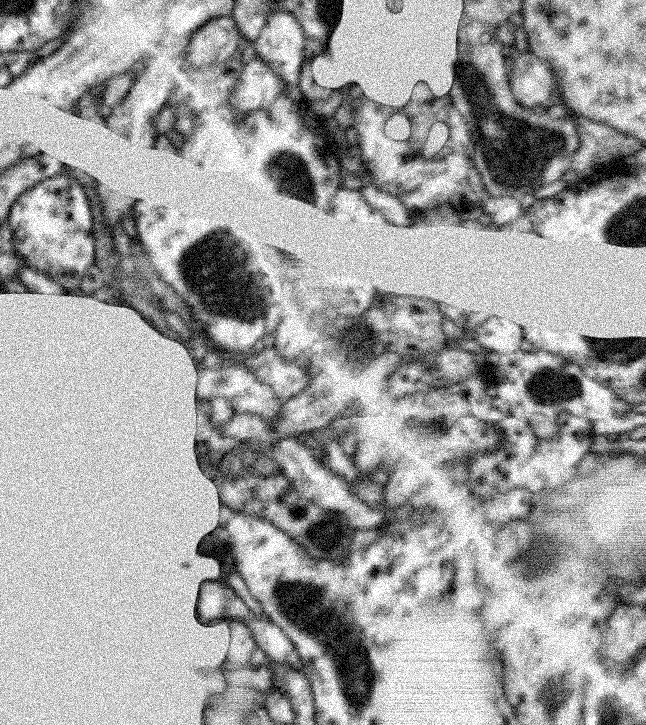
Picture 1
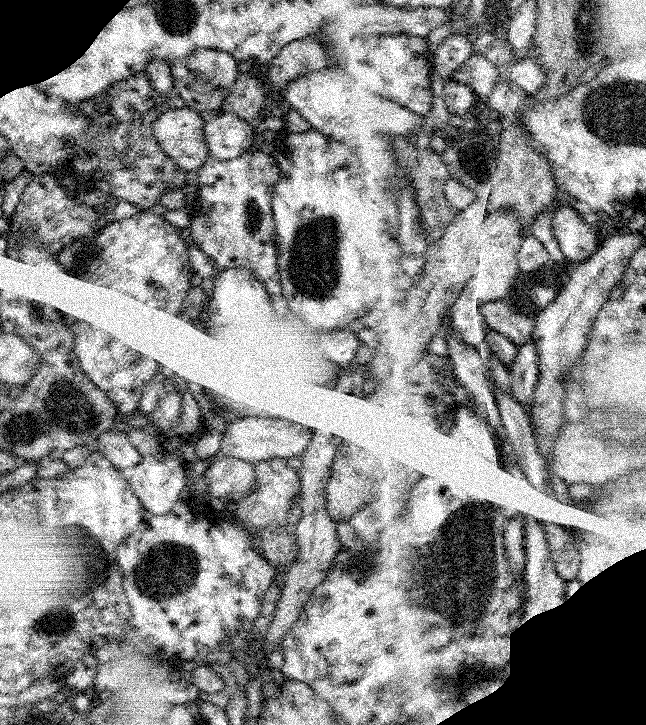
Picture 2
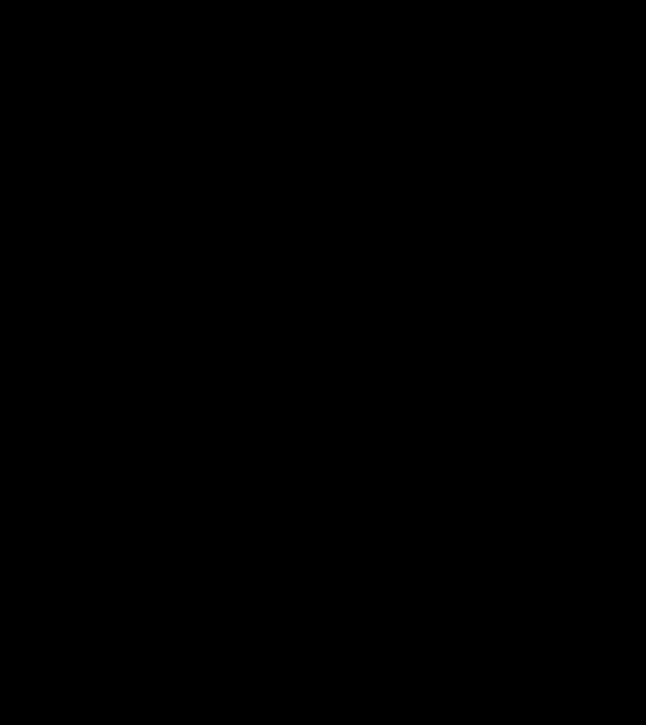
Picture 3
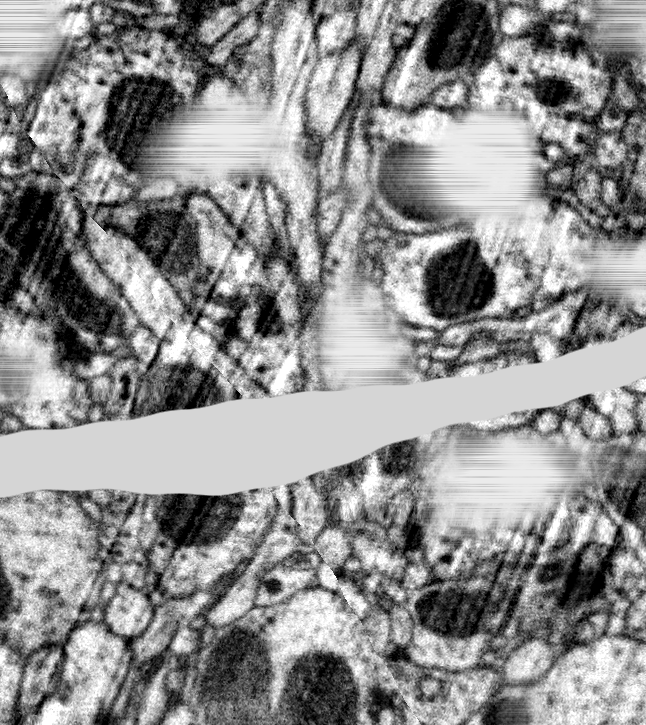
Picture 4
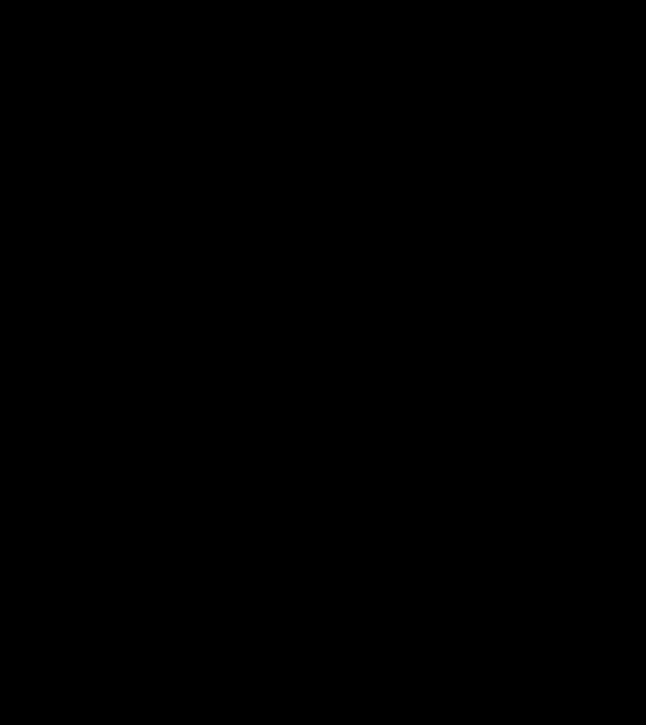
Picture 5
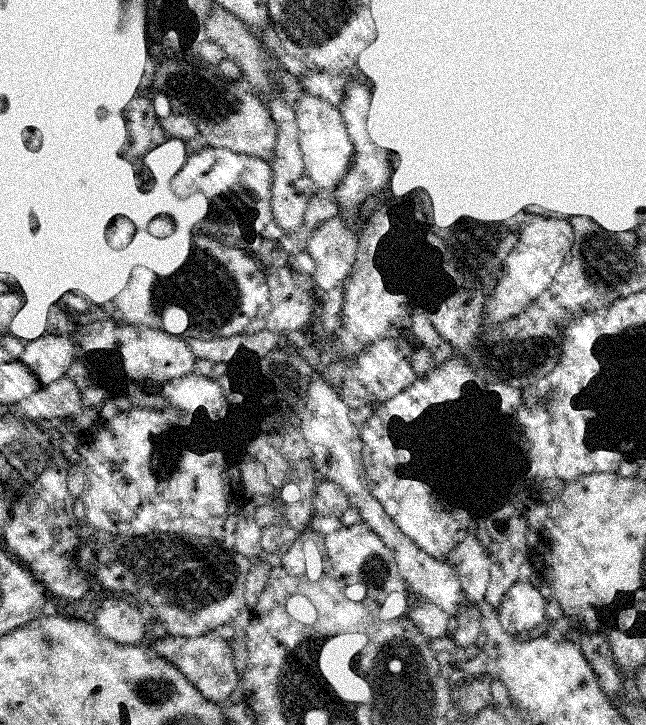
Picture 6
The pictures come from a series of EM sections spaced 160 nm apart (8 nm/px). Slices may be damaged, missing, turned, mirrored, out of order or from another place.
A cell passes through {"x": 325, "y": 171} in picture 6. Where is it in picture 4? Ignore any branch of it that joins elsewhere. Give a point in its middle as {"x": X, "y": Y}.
{"x": 331, "y": 85}

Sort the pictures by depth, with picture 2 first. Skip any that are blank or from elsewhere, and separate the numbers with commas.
2, 1, 6, 4

